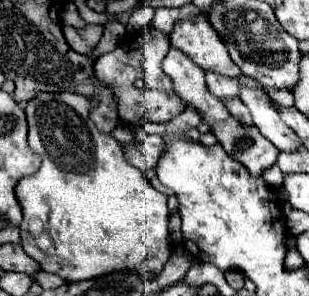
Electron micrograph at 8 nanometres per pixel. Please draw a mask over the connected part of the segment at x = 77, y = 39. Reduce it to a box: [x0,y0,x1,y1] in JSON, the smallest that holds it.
[62,25,104,55]

